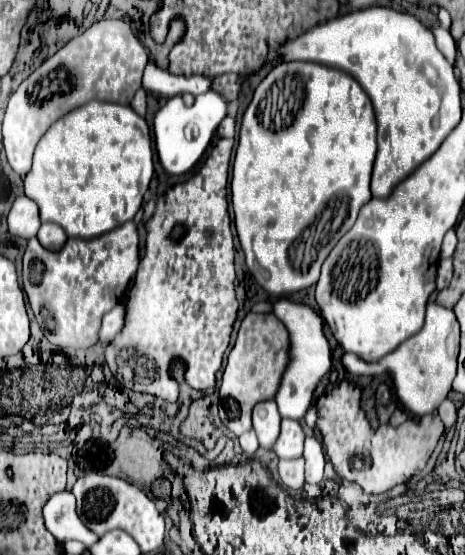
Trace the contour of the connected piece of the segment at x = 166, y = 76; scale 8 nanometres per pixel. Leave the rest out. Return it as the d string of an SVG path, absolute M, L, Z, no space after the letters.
M148 64L144 70L144 80L142 86L148 92L154 92L158 96L164 98L172 98L178 94L204 94L212 88L214 76L200 76L200 74L192 74L192 76L174 76L168 70L158 68L156 64Z

